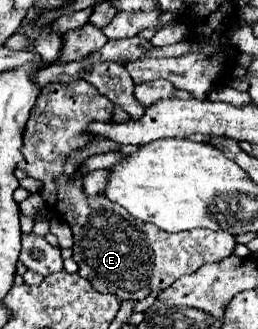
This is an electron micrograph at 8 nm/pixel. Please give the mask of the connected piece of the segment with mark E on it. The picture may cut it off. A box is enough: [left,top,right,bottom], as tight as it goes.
[21,79,235,301]

